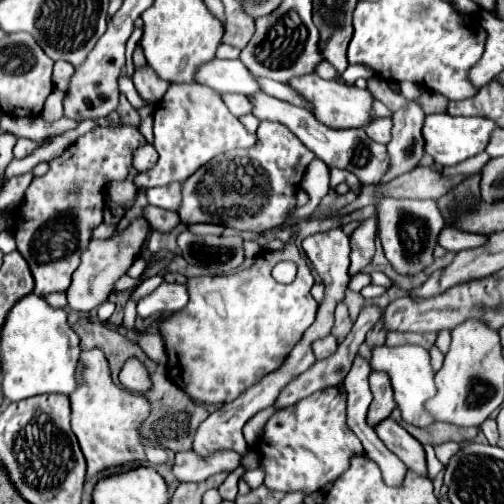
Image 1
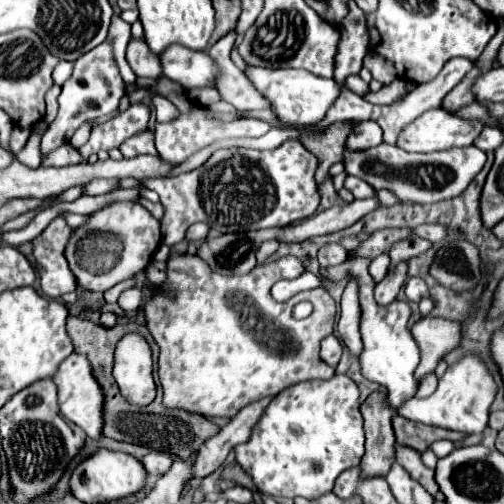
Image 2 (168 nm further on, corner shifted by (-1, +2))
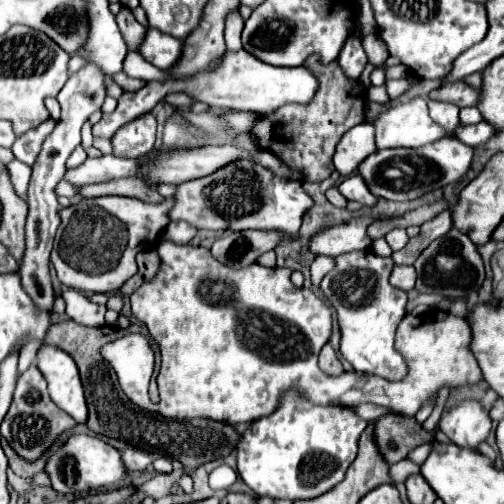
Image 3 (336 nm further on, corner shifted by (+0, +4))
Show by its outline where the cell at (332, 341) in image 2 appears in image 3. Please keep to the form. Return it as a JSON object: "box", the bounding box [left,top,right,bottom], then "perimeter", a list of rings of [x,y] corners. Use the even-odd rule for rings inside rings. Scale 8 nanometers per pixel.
{"box":[320,342,344,376],"perimeter":[[[328,342],[324,344],[324,348],[322,348],[322,352],[320,352],[320,368],[322,368],[326,374],[332,374],[332,376],[344,372],[342,362],[340,362],[338,356],[336,356],[336,350],[334,350],[332,344],[328,344]]]}

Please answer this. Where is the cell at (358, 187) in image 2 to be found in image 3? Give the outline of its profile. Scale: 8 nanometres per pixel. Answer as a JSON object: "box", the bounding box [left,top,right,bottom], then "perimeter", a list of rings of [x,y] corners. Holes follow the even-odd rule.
{"box":[338,174,378,206],"perimeter":[[[358,174],[348,176],[348,178],[338,186],[338,190],[340,190],[348,200],[358,200],[358,202],[362,202],[362,204],[366,204],[366,206],[374,206],[376,200],[378,200],[378,198],[368,190],[368,186],[364,184],[364,180],[362,180]]]}

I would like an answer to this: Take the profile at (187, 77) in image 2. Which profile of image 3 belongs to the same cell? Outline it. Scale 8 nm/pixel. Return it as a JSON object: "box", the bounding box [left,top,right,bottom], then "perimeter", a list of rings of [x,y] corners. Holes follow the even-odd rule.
{"box":[140,28,184,70],"perimeter":[[[148,28],[148,38],[144,38],[144,52],[140,52],[148,62],[156,64],[158,68],[170,70],[182,58],[184,42],[174,36],[164,36],[154,28]]]}

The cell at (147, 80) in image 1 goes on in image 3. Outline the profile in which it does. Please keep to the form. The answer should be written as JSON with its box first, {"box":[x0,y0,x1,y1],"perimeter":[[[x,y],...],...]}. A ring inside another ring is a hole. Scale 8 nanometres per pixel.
{"box":[116,8,146,52],"perimeter":[[[122,8],[120,14],[116,16],[116,20],[118,20],[120,32],[122,32],[128,48],[132,52],[138,52],[140,50],[140,44],[142,44],[142,40],[146,36],[146,28],[136,22],[136,18],[132,16],[132,10],[128,10],[128,8]]]}

